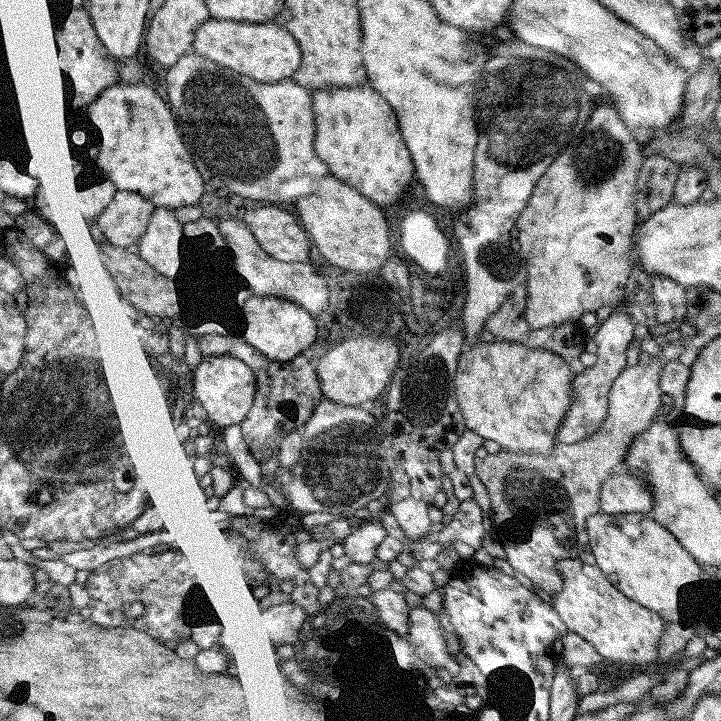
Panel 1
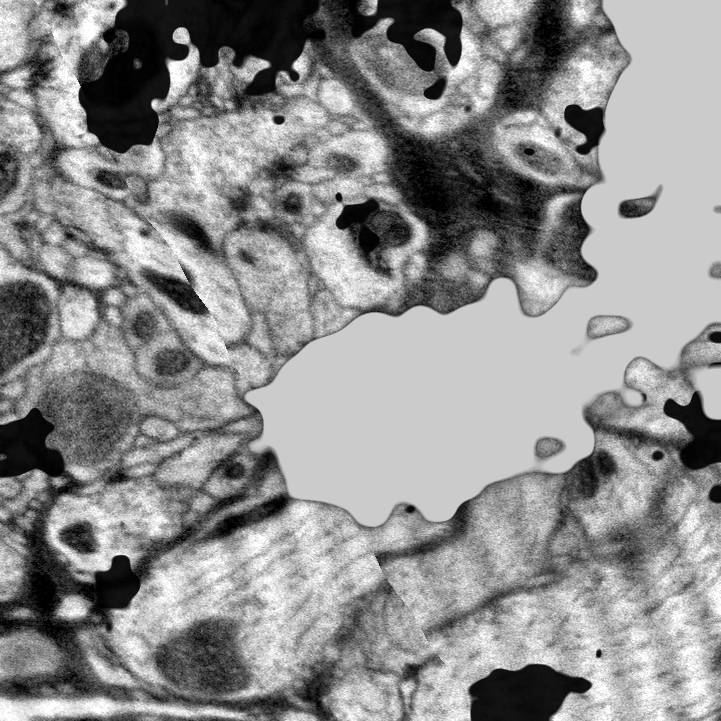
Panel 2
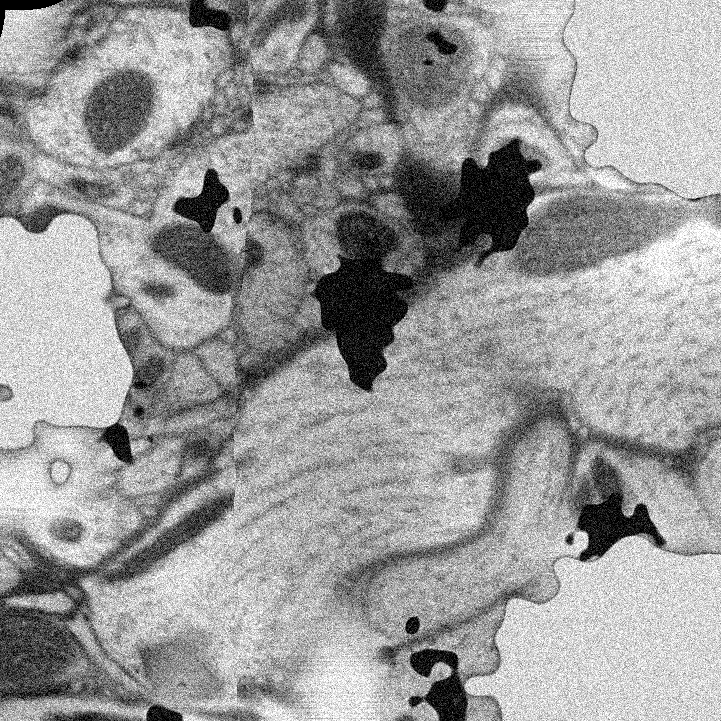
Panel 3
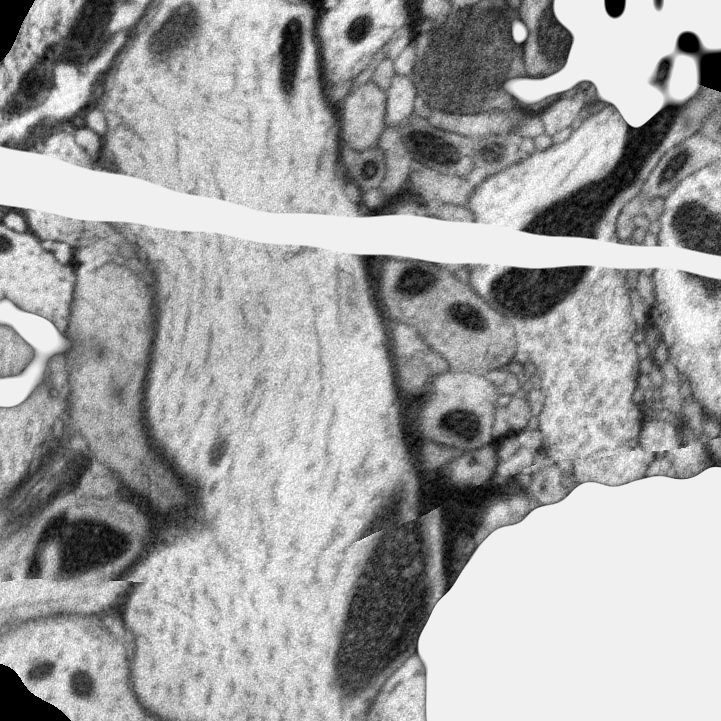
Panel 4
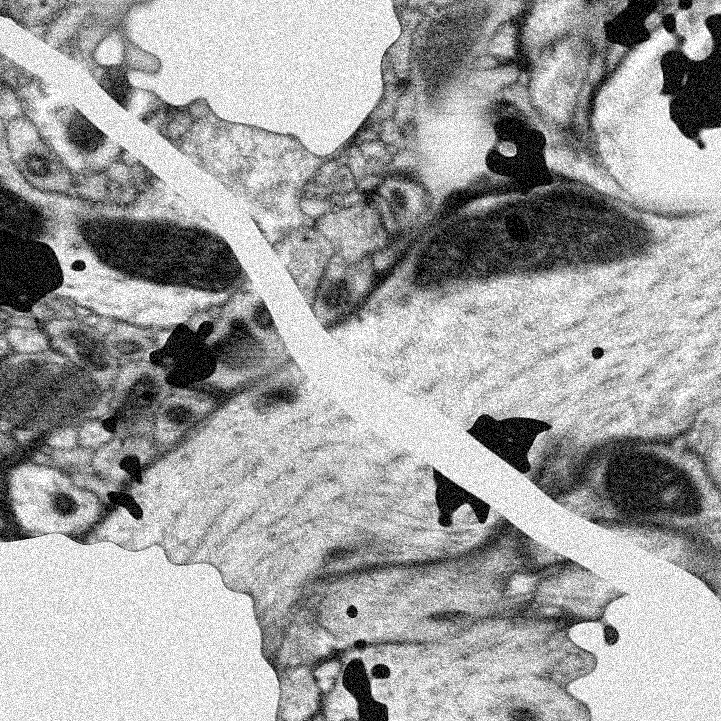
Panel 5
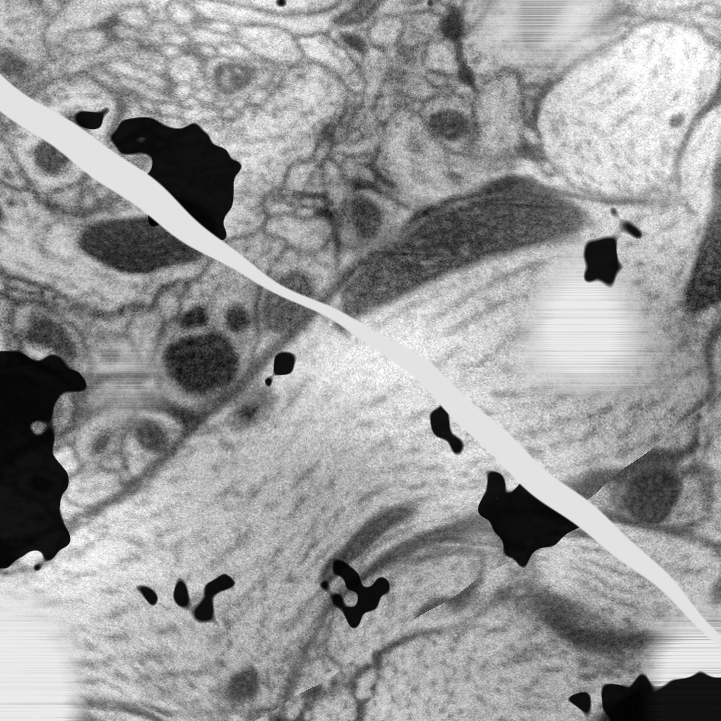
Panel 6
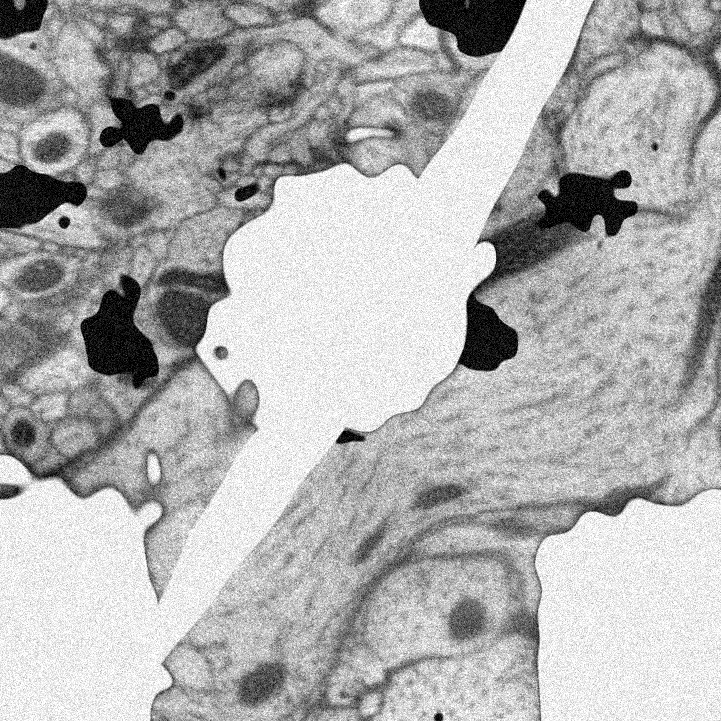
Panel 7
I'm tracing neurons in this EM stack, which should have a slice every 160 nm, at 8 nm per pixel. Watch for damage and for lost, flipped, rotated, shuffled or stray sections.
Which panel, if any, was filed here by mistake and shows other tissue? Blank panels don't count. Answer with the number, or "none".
1

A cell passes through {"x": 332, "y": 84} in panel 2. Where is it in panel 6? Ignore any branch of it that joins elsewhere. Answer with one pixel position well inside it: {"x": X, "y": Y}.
{"x": 320, "y": 48}

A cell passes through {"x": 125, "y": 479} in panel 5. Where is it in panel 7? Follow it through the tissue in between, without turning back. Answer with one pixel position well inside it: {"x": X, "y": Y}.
{"x": 72, "y": 436}

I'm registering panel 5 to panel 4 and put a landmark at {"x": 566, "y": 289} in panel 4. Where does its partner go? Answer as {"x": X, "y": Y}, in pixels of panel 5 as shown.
{"x": 198, "y": 236}

